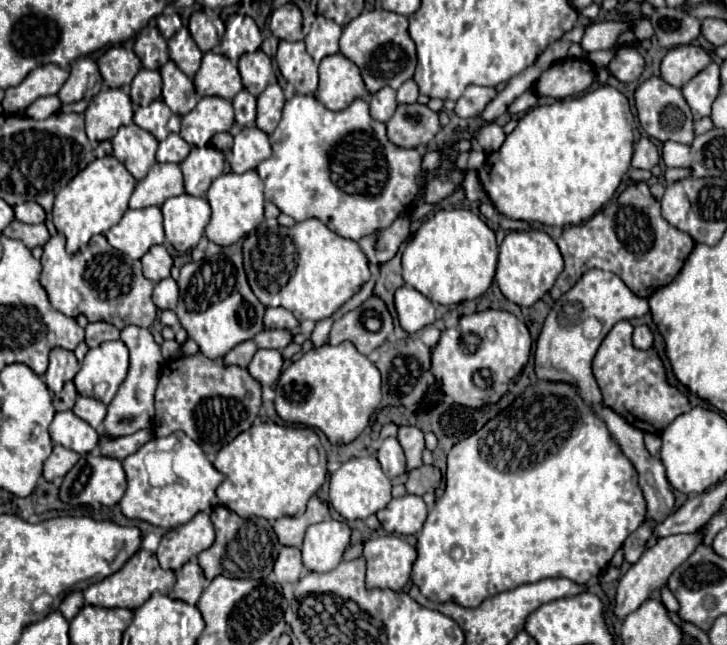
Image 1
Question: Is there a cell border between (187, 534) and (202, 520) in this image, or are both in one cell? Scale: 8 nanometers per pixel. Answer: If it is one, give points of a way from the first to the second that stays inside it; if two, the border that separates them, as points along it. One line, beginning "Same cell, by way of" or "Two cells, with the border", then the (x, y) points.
Same cell, by way of (195, 527)

